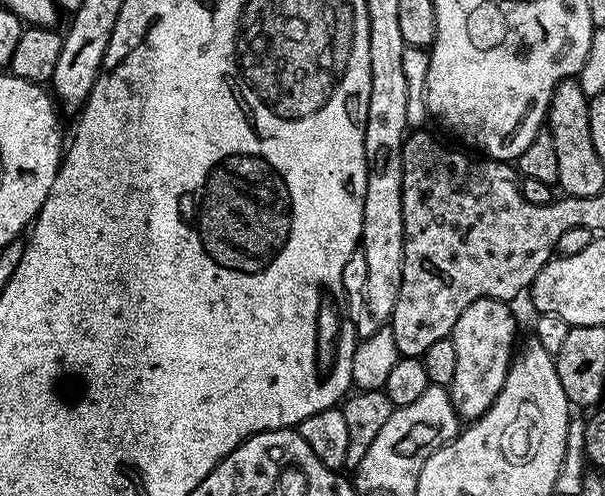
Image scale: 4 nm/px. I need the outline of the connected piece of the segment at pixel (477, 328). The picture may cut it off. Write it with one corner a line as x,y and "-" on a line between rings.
503,299
471,301
459,321
455,321
451,336
455,345
455,377
449,382
449,396
462,420
472,421
487,413
507,381
509,366
513,364
518,346
517,319
508,302

